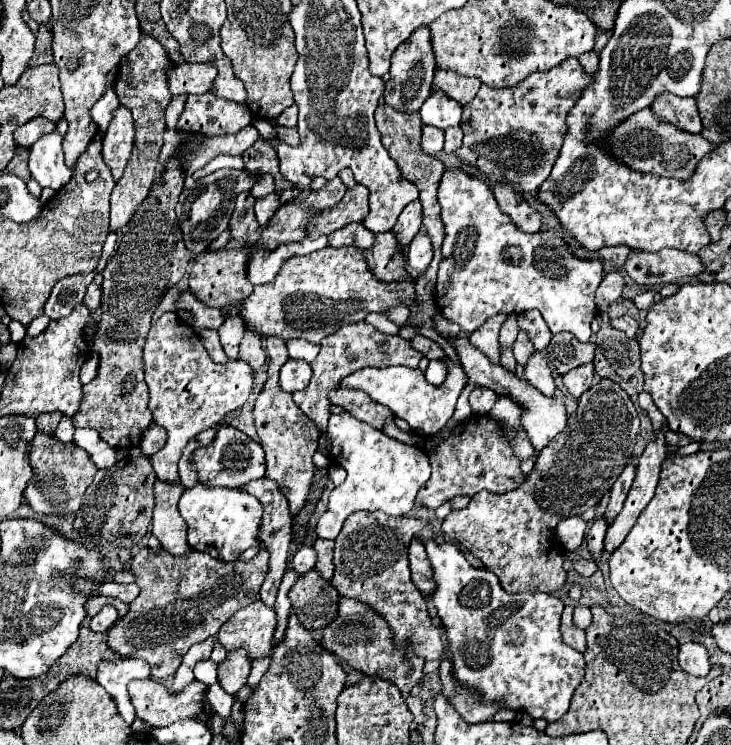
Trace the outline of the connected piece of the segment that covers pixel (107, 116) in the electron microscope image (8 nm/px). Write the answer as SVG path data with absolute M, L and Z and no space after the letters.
M111 71L109 77L107 77L107 79L109 79L109 85L107 85L105 95L103 95L103 97L93 105L93 109L91 109L91 117L93 117L93 121L99 125L101 131L107 129L107 125L111 123L111 117L113 117L115 109L119 107L119 99L117 99L117 95L115 95L115 91L113 91L115 77L117 77L117 71Z

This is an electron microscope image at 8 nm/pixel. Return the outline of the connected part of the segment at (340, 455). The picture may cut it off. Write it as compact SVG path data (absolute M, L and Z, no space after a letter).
M349 413L331 415L327 429L333 447L329 459L347 471L345 483L333 489L329 507L317 523L317 535L323 539L335 539L343 527L343 521L355 511L383 511L389 515L407 515L415 505L415 495L421 485L431 477L431 467L421 447L393 441L373 425L351 417Z

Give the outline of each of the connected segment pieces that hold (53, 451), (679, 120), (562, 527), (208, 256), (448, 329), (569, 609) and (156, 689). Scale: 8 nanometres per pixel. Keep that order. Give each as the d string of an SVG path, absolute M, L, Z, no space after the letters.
M37 431L31 441L29 459L33 467L33 477L25 489L29 505L37 513L57 513L57 515L75 513L81 507L85 489L91 485L97 473L97 467L93 465L89 455L75 443L61 443L55 435Z
M661 93L655 103L651 105L653 113L659 117L665 117L669 123L677 125L683 131L689 133L701 133L701 119L697 113L695 99L683 99L671 93Z
M581 517L563 519L563 521L557 525L557 539L565 545L565 549L577 551L577 549L581 547L581 543L583 543L585 529L587 529L587 523L585 523Z
M219 249L219 251L199 253L189 273L189 289L205 305L237 307L253 293L253 285L247 279L247 259L249 259L247 249Z
M439 311L435 313L435 323L437 323L437 331L441 335L457 335L457 333L461 333L461 327L451 323L451 321L447 321Z
M565 605L561 615L561 633L563 641L577 651L585 651L585 631L573 623L573 605Z
M151 677L149 679L135 679L135 681L129 683L129 695L131 695L131 703L135 707L137 717L151 723L153 727L165 727L165 725L171 725L171 723L175 723L177 719L183 719L183 717L201 717L209 725L213 711L211 711L207 699L205 699L205 693L207 693L207 687L199 681L193 681L179 695L171 695L159 681L155 681Z

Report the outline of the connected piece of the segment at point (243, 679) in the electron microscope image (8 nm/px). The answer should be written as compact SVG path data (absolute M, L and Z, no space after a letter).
M235 649L235 653L227 653L227 661L219 663L219 685L227 693L235 693L233 689L239 689L247 683L251 671L251 661L243 649Z

